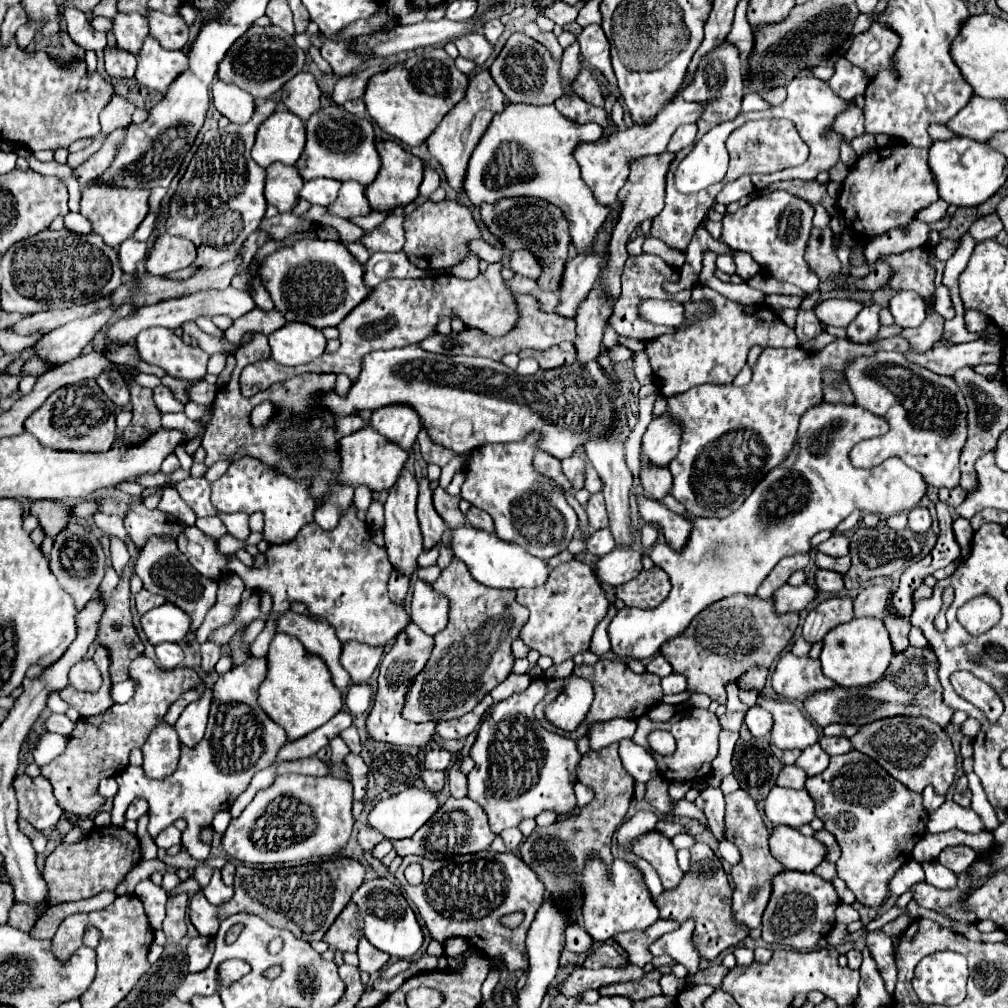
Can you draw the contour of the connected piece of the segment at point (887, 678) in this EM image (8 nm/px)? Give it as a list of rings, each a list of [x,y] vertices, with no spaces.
[[[908,648],[908,652],[900,652],[900,656],[892,658],[888,672],[876,682],[860,688],[842,688],[834,686],[828,690],[818,690],[808,694],[802,704],[804,712],[820,726],[828,726],[832,722],[852,722],[858,726],[870,724],[888,716],[926,716],[940,724],[942,728],[950,724],[954,710],[948,708],[942,700],[942,686],[938,682],[938,658],[932,648]]]

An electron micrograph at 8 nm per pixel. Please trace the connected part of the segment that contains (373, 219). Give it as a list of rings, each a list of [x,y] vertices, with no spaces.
[[[370,212],[368,216],[354,216],[354,218],[350,218],[350,222],[352,224],[356,224],[356,226],[360,226],[362,230],[372,230],[372,228],[376,228],[378,226],[378,222],[380,220],[384,220],[384,216],[386,214],[390,214],[390,212]]]

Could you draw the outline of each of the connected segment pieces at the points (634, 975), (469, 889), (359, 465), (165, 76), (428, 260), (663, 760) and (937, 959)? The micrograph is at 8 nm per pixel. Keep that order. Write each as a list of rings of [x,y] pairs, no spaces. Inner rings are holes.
[[[628,964],[628,968],[600,968],[600,970],[586,970],[586,968],[574,968],[574,972],[568,976],[568,980],[560,986],[560,992],[564,996],[580,996],[584,990],[600,986],[608,986],[614,982],[626,982],[626,980],[640,980],[644,976],[642,968],[636,968]],[[568,988],[568,990],[562,990]]]
[[[482,850],[476,854],[464,854],[444,860],[426,860],[422,856],[406,856],[394,874],[398,880],[404,878],[404,868],[412,862],[422,864],[424,880],[420,886],[404,884],[406,896],[416,904],[430,936],[444,944],[448,938],[472,936],[472,946],[482,950],[486,956],[500,956],[508,970],[524,970],[528,964],[528,954],[524,948],[526,932],[544,902],[544,884],[536,872],[514,852],[492,852]],[[522,910],[526,914],[524,922],[518,928],[504,928],[500,918],[504,914]]]
[[[370,426],[350,434],[350,436],[344,436],[340,438],[340,458],[342,458],[342,474],[340,474],[340,480],[348,486],[360,486],[360,484],[366,484],[370,490],[374,492],[382,492],[382,490],[390,490],[402,468],[406,466],[406,460],[408,460],[408,452],[394,444],[392,440],[384,438],[382,434],[374,432]]]
[[[148,34],[138,52],[138,66],[134,78],[140,84],[164,94],[168,90],[168,84],[172,84],[172,78],[184,72],[184,68],[186,56],[182,50],[166,50],[156,38]]]
[[[426,200],[422,206],[408,212],[404,216],[404,222],[408,222],[404,254],[420,270],[432,270],[432,268],[446,270],[460,264],[470,254],[468,242],[482,238],[470,208],[466,208],[456,200],[442,200],[442,202]]]
[[[692,708],[690,712],[688,710],[680,710],[668,722],[652,722],[646,716],[642,716],[642,718],[638,718],[638,728],[636,728],[636,734],[634,734],[632,740],[636,744],[644,746],[646,750],[650,750],[648,734],[654,732],[654,730],[672,732],[672,736],[676,738],[676,744],[678,744],[678,748],[676,748],[676,752],[672,756],[660,756],[660,754],[652,752],[652,756],[658,762],[660,774],[666,780],[684,782],[684,780],[696,780],[696,778],[710,776],[710,764],[712,764],[712,760],[716,758],[716,752],[718,752],[718,732],[720,732],[720,722],[718,722],[718,718],[712,712],[700,710],[700,708]]]
[[[934,952],[920,960],[914,990],[924,1004],[960,1004],[966,998],[968,964],[958,952]]]

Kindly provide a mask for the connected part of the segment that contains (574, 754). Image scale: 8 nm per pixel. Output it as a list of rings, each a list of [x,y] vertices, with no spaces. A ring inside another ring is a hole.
[[[574,676],[532,680],[528,692],[498,702],[480,724],[476,742],[470,750],[476,766],[468,774],[468,798],[484,808],[494,834],[514,828],[526,818],[536,818],[544,810],[558,816],[570,816],[574,812],[576,764],[580,762],[576,740],[546,732],[534,715],[535,706],[546,692],[558,687],[564,689],[570,680],[576,682]]]

